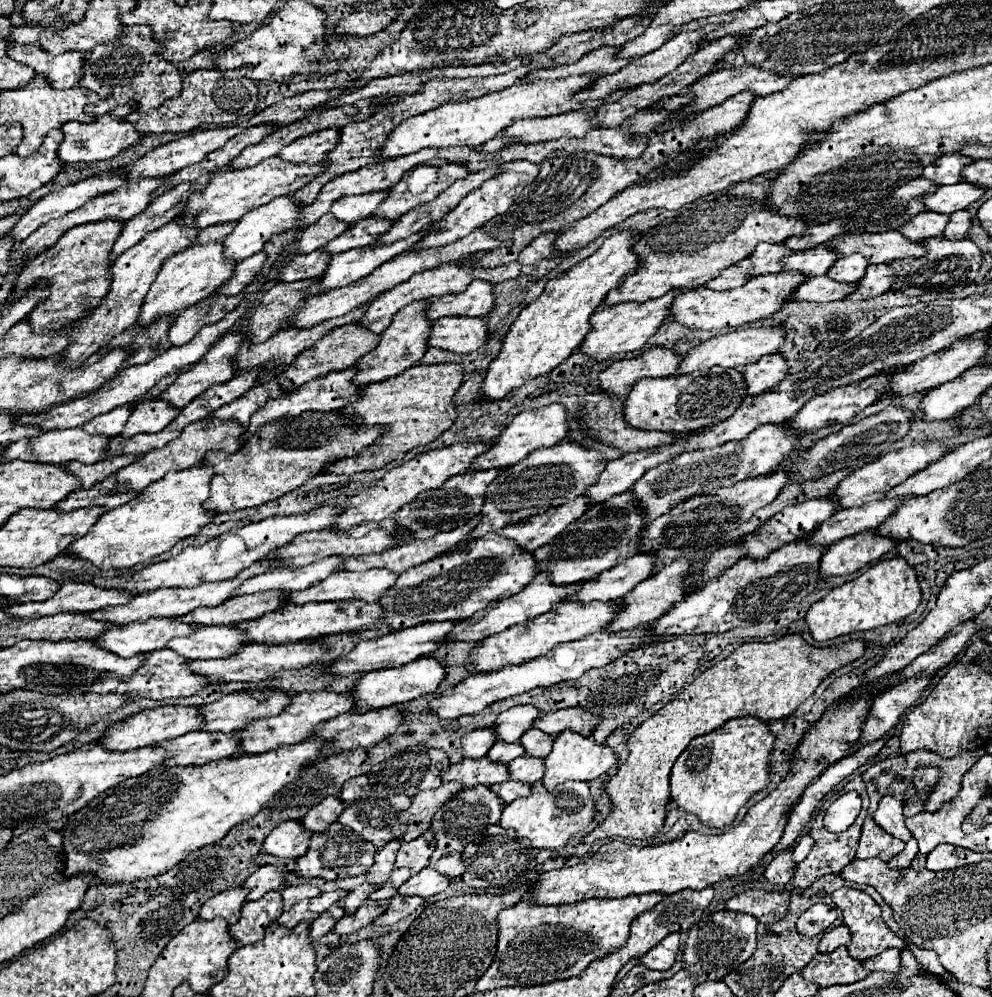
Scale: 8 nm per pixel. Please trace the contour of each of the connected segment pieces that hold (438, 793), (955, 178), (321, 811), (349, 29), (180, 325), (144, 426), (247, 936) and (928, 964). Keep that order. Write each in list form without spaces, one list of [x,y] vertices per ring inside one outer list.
[[[442,783],[438,789],[430,789],[430,791],[418,791],[414,797],[412,797],[412,805],[410,805],[410,815],[412,815],[412,823],[408,823],[408,831],[402,835],[402,839],[406,841],[412,841],[416,839],[418,835],[422,835],[434,813],[448,801],[452,799],[458,791],[462,789],[460,783]]]
[[[960,153],[942,155],[940,159],[936,159],[934,163],[930,163],[928,167],[924,167],[922,177],[924,179],[932,179],[932,183],[940,183],[940,185],[958,183],[960,181],[960,171],[968,163],[972,163],[972,159],[968,159],[968,157],[960,155]]]
[[[326,797],[316,807],[312,807],[302,819],[302,827],[308,831],[324,831],[328,825],[332,825],[338,815],[344,811],[344,803],[338,797]]]
[[[386,9],[382,13],[372,13],[372,11],[360,11],[352,15],[344,15],[342,21],[338,23],[336,31],[338,33],[348,33],[348,35],[370,35],[380,29],[384,29],[390,21],[394,21],[398,15],[396,9]]]
[[[242,295],[236,297],[208,297],[192,307],[188,307],[186,311],[182,311],[180,315],[176,315],[174,323],[170,325],[168,337],[172,345],[184,345],[188,341],[192,341],[200,327],[208,325],[208,323],[218,323],[228,311],[232,311],[236,307],[236,303],[240,303]]]
[[[146,399],[132,407],[132,415],[128,417],[128,423],[124,425],[122,437],[134,437],[138,433],[158,433],[162,431],[180,409],[170,407],[162,399]]]
[[[278,891],[266,893],[258,901],[246,901],[240,913],[240,921],[230,925],[230,937],[240,945],[256,943],[264,939],[266,929],[282,915],[282,897]]]
[[[908,939],[908,947],[912,953],[914,953],[914,957],[920,959],[920,961],[924,963],[924,967],[926,967],[930,973],[934,973],[934,975],[938,975],[938,977],[942,977],[942,979],[950,979],[950,977],[952,977],[952,973],[942,967],[942,963],[940,963],[936,951],[916,947],[910,939]]]

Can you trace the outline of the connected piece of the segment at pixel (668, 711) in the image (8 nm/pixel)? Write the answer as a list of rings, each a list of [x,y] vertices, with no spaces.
[[[784,635],[774,643],[744,643],[734,649],[726,659],[700,673],[672,701],[634,729],[626,743],[628,759],[606,785],[612,809],[608,817],[582,839],[582,843],[594,843],[610,837],[630,841],[652,839],[666,819],[670,769],[694,737],[714,731],[728,719],[736,717],[780,721],[792,715],[794,709],[814,693],[826,675],[852,663],[862,653],[864,641],[814,647],[800,635]]]

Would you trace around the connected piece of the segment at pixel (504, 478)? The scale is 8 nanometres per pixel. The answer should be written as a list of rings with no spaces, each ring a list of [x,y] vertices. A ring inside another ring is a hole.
[[[560,441],[554,447],[534,451],[524,461],[512,467],[506,467],[502,475],[498,475],[490,483],[486,503],[482,507],[482,521],[476,525],[472,539],[484,537],[486,533],[492,533],[492,531],[500,531],[506,525],[520,523],[520,519],[532,517],[554,505],[560,505],[560,503],[576,499],[578,495],[584,495],[588,487],[596,483],[606,463],[608,461],[596,449],[588,449],[574,441]]]

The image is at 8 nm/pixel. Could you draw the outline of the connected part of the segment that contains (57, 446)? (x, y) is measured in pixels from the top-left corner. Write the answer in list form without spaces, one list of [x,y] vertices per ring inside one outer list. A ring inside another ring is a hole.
[[[60,429],[60,431],[46,431],[34,439],[20,439],[12,445],[8,445],[2,453],[4,461],[14,461],[14,459],[22,459],[22,461],[34,461],[34,463],[50,463],[50,465],[62,465],[68,461],[82,461],[82,463],[96,463],[106,459],[106,451],[104,447],[108,445],[108,437],[106,435],[90,435],[84,429]]]

